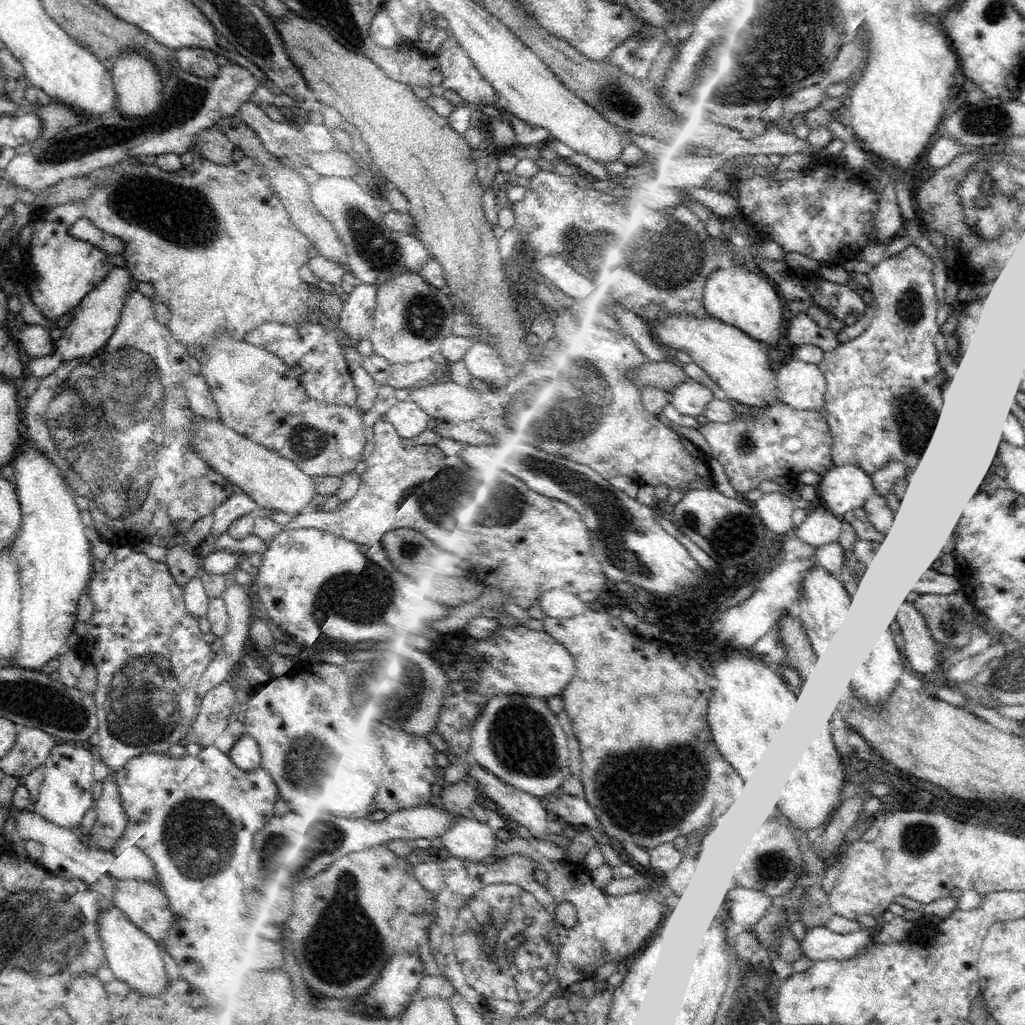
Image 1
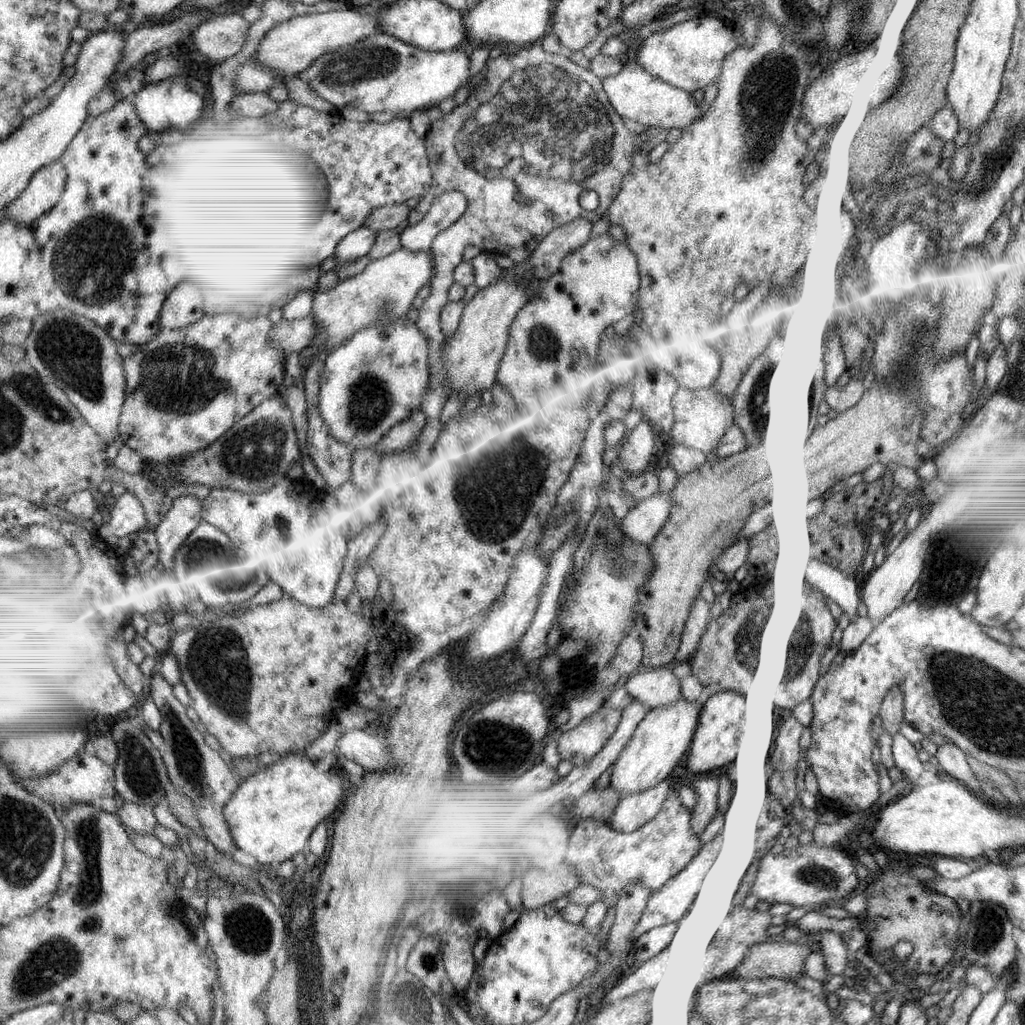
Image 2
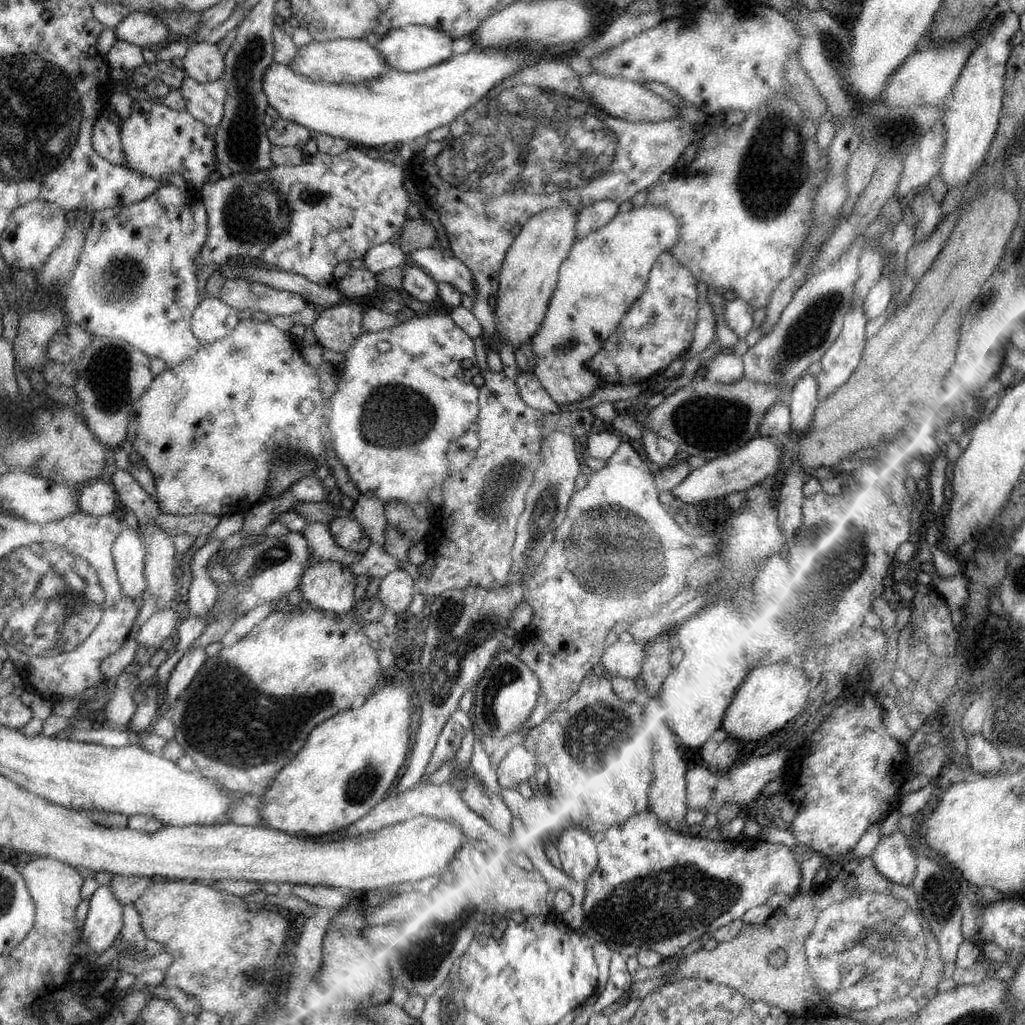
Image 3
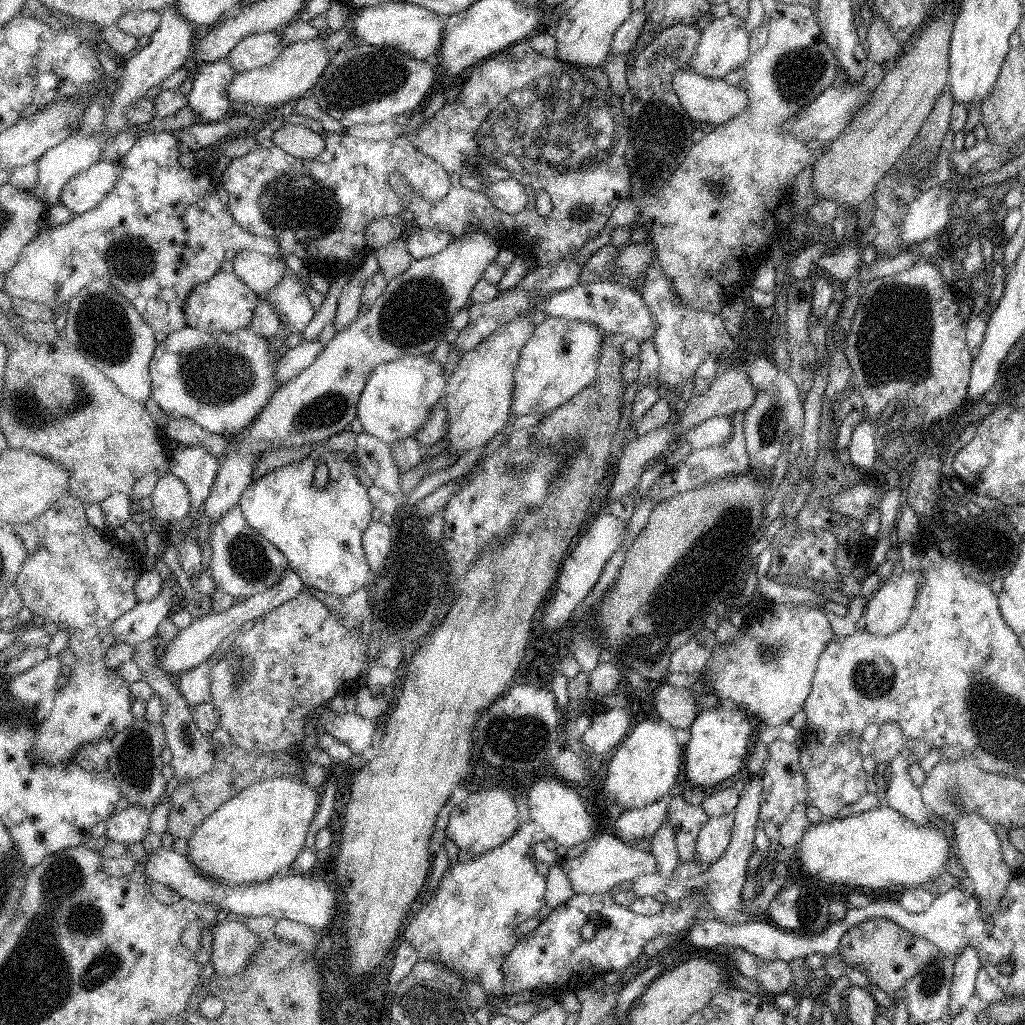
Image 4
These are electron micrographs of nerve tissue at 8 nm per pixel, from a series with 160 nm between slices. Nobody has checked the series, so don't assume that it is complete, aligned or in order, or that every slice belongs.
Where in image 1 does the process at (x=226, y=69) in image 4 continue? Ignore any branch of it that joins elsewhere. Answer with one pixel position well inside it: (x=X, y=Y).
(x=66, y=792)

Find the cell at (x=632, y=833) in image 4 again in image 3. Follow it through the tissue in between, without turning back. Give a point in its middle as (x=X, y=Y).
(x=668, y=797)

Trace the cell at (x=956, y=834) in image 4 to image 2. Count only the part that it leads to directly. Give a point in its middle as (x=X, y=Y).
(x=952, y=760)

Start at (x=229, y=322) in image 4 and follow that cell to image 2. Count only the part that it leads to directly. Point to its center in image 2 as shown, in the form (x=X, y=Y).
(x=186, y=307)

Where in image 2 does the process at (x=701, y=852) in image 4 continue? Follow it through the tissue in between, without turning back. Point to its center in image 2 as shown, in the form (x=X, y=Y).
(x=709, y=787)

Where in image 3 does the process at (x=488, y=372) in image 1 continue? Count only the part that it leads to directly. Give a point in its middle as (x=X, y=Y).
(x=735, y=473)

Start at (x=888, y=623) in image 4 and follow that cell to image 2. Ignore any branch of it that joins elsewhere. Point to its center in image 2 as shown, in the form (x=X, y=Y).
(x=883, y=590)

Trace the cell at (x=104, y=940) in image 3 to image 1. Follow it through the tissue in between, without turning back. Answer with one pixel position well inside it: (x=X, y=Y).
(x=819, y=942)

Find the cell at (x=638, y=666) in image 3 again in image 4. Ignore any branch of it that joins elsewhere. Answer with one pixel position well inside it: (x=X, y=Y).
(x=679, y=707)

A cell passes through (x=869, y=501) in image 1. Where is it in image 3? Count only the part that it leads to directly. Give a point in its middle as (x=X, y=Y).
(x=422, y=953)

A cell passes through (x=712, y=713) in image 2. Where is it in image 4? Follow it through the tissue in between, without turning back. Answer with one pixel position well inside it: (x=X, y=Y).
(x=719, y=746)

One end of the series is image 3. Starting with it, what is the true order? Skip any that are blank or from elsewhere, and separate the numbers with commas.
3, 1, 2, 4

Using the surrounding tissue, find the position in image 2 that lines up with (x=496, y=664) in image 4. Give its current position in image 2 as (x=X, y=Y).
(x=492, y=673)

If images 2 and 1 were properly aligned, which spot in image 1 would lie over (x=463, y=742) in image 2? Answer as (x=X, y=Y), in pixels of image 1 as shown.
(x=725, y=553)

